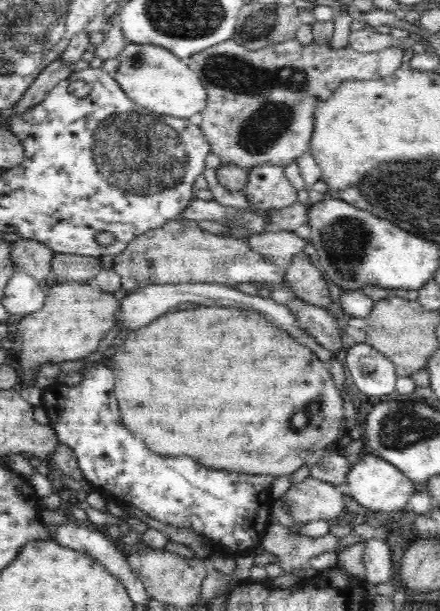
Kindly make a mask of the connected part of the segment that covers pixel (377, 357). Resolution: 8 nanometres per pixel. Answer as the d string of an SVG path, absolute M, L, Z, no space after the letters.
M355 343L346 353L350 377L365 395L372 398L396 391L398 378L393 362L367 343Z

